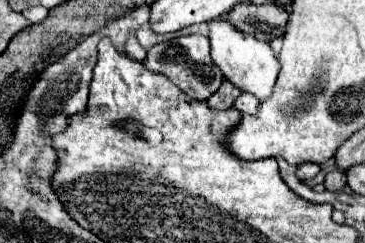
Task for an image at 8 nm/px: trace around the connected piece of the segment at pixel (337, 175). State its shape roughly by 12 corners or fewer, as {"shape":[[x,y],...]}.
{"shape":[[341,169],[327,173],[327,191],[345,189],[347,179]]}

